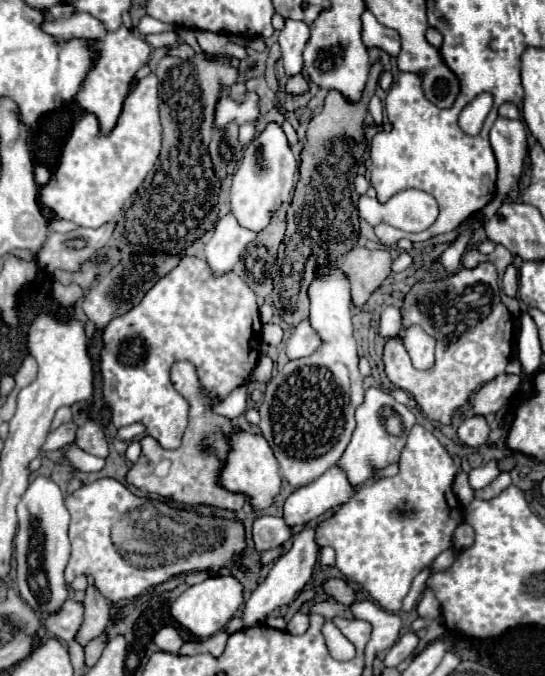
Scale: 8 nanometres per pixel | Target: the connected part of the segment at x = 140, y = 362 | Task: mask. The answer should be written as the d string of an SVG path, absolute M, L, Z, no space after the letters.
M184 255L180 259L180 263L168 273L164 275L146 295L144 299L140 301L140 305L132 307L132 311L124 313L120 319L114 319L106 329L104 329L104 347L100 351L100 371L102 371L102 393L104 393L104 403L106 407L110 409L112 413L112 425L116 429L120 427L126 427L126 425L132 425L132 423L142 423L146 427L146 433L150 437L154 437L164 449L176 449L180 447L180 441L182 441L182 435L184 435L184 429L186 429L186 423L188 423L188 401L174 389L172 381L170 381L170 367L174 361L190 361L196 365L198 369L198 375L200 375L200 381L204 385L204 389L220 399L224 399L230 391L234 391L236 387L240 385L246 385L248 379L250 379L250 373L258 361L258 345L256 345L256 339L260 339L260 329L262 329L262 323L260 323L260 313L258 313L258 303L256 303L256 293L236 275L236 273L228 273L228 275L222 275L220 279L212 279L212 273L208 271L208 263L204 263L204 259L198 259L198 257L190 257L190 255Z

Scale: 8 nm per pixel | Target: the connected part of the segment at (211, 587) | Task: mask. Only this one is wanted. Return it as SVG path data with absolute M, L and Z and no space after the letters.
M208 577L206 581L188 587L170 607L170 615L182 625L186 627L192 635L196 637L212 637L214 633L218 633L220 629L226 627L226 623L238 613L238 609L242 607L244 597L242 597L242 585L232 577Z

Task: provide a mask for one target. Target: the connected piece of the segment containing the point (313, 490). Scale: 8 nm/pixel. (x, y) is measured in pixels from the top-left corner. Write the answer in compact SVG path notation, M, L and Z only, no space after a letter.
M330 467L322 477L304 487L298 487L286 499L284 519L290 527L304 525L350 501L354 493L356 489L348 481L346 471L340 467Z

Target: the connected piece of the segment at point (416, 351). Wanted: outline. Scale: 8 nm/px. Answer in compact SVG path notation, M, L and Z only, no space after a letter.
M412 325L404 329L402 343L412 357L416 369L432 369L434 367L434 347L436 339L430 337L420 325Z

